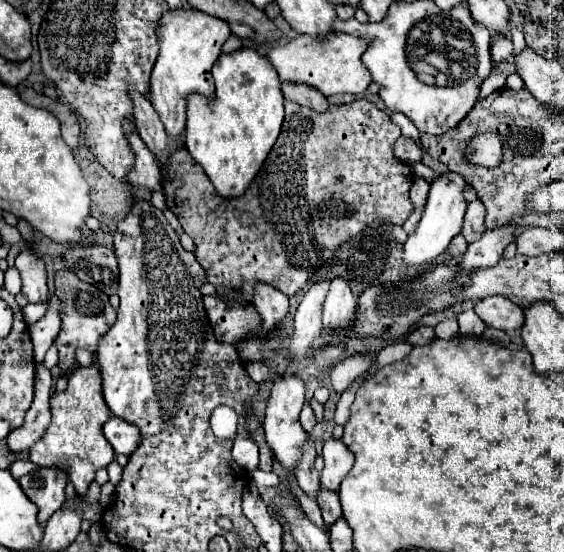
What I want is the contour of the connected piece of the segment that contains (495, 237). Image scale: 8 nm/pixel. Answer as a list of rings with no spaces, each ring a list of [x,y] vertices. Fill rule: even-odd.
[[[508,223],[498,229],[486,231],[478,241],[468,245],[468,251],[464,253],[464,259],[460,263],[462,273],[458,275],[458,281],[466,285],[470,269],[496,265],[502,259],[502,251],[514,241],[514,233],[516,233],[516,223]]]

